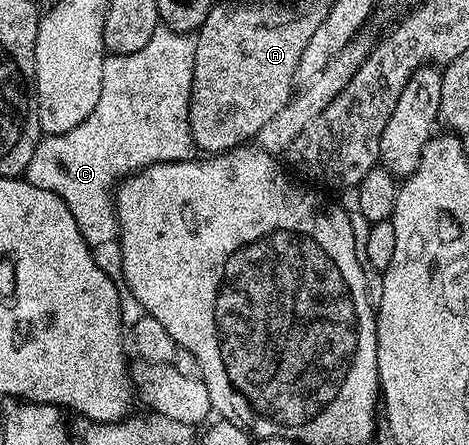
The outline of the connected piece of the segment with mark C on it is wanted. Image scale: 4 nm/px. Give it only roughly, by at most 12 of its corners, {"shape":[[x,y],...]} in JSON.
{"shape":[[163,24],[108,54],[94,112],[41,137],[26,180],[89,246],[114,191],[186,162],[196,39]]}

